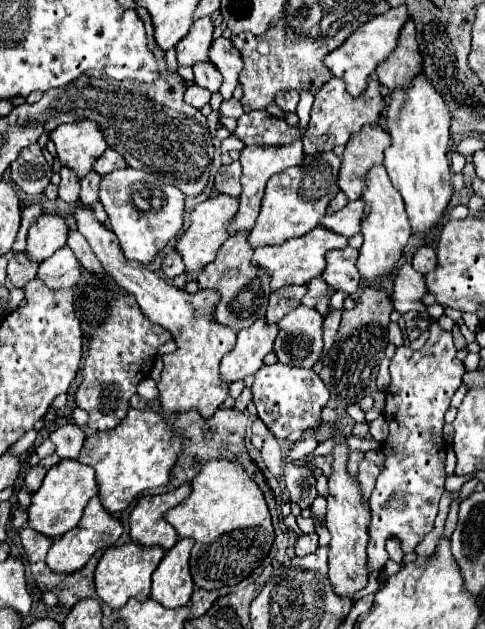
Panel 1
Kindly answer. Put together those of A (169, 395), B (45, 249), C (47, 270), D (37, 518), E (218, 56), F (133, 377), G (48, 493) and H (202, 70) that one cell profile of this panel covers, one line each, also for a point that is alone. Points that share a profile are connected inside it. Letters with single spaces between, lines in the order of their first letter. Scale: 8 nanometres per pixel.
A
B
C
D G
E
F
H

